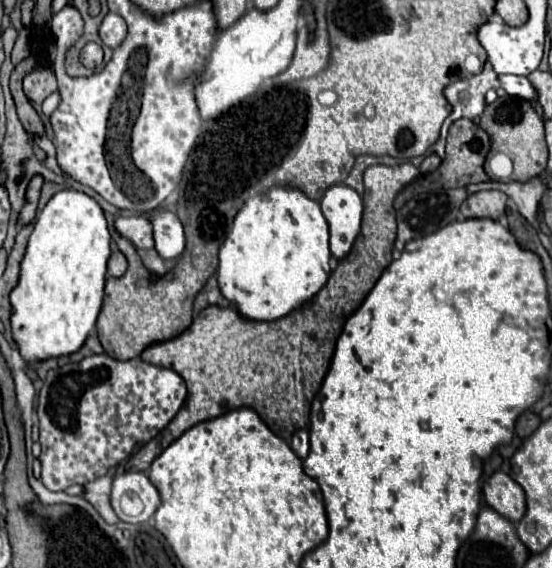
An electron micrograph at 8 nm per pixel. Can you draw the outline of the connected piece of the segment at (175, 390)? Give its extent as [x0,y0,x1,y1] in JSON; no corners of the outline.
[37,354,187,490]

